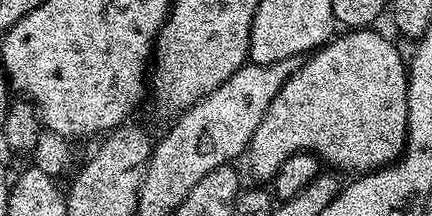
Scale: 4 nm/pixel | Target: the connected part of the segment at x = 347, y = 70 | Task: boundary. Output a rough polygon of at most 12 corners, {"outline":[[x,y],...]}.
{"outline":[[369,27],[321,45],[248,145],[348,175],[399,161],[408,71]]}

